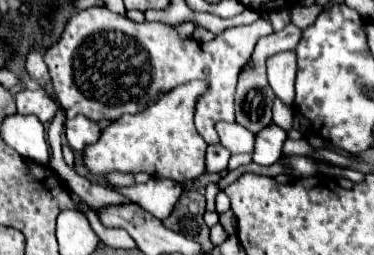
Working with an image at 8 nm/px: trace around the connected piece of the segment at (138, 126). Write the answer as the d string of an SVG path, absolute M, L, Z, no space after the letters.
M196 80L172 88L138 114L124 114L102 130L98 142L84 150L84 164L92 174L106 172L148 172L156 178L170 178L178 184L198 178L204 172L208 144L196 130L196 100L208 90L208 82Z

